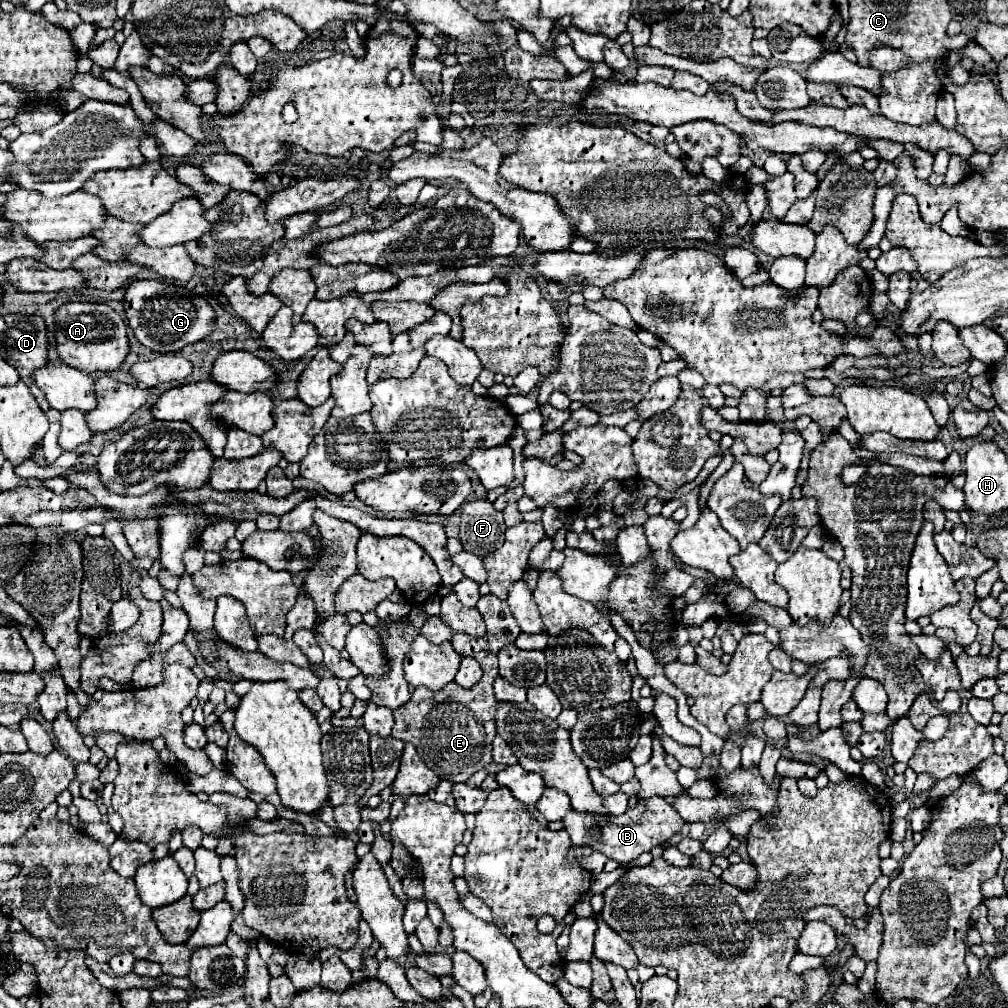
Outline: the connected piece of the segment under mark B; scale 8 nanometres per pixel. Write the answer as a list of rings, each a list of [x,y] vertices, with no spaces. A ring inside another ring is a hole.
[[[660,796],[638,800],[636,806],[628,808],[620,816],[612,814],[590,814],[590,812],[570,812],[568,818],[564,818],[564,830],[570,834],[572,844],[576,846],[590,846],[596,852],[606,854],[608,858],[616,862],[630,862],[638,858],[642,852],[650,852],[654,846],[662,846],[668,838],[678,834],[686,822],[680,818],[680,814]]]

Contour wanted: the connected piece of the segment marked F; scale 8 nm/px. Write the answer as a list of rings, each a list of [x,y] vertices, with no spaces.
[[[470,500],[462,506],[460,542],[466,552],[484,554],[500,548],[504,542],[504,518],[490,500]]]

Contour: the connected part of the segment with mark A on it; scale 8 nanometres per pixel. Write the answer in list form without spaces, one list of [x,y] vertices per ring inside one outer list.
[[[68,302],[56,312],[56,342],[60,358],[68,366],[76,366],[84,372],[110,372],[118,370],[130,354],[130,342],[126,336],[126,324],[120,316],[100,302]]]

